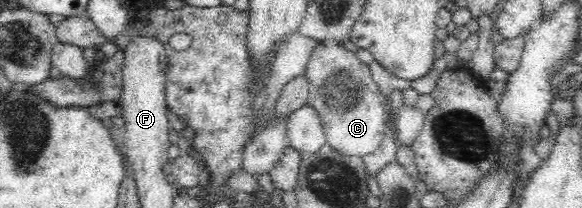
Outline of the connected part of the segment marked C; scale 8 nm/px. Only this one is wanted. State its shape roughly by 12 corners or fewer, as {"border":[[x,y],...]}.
{"border":[[314,48],[307,104],[326,143],[374,155],[387,113],[368,65]]}

